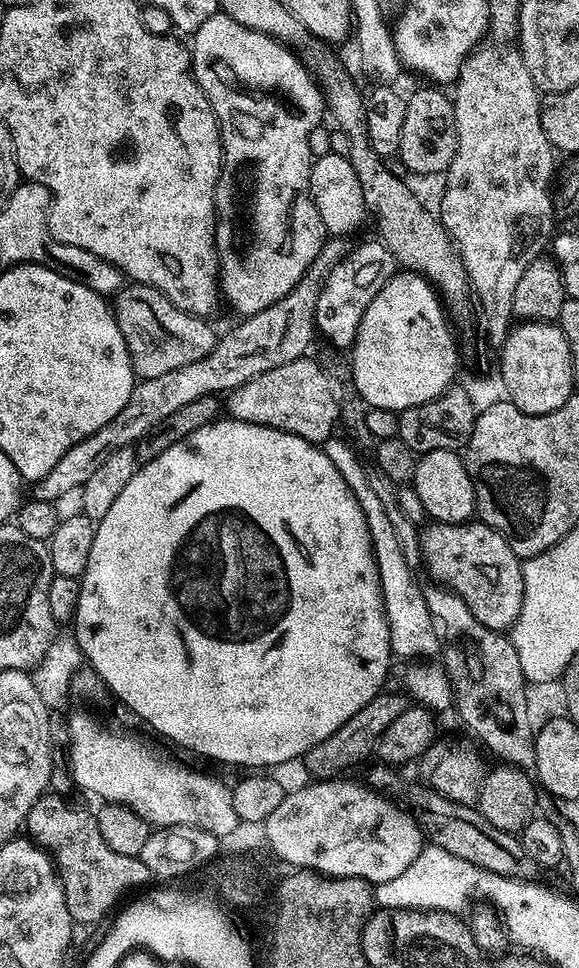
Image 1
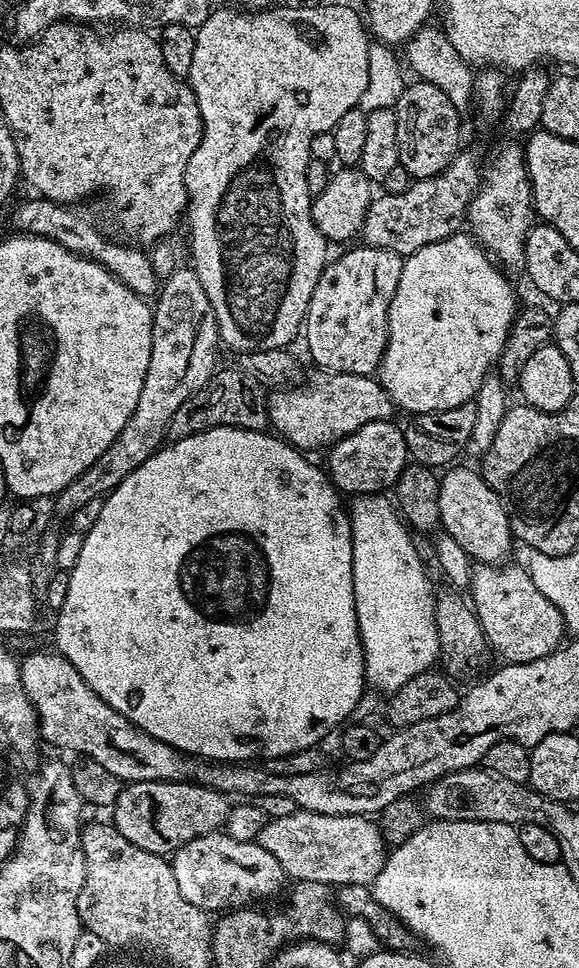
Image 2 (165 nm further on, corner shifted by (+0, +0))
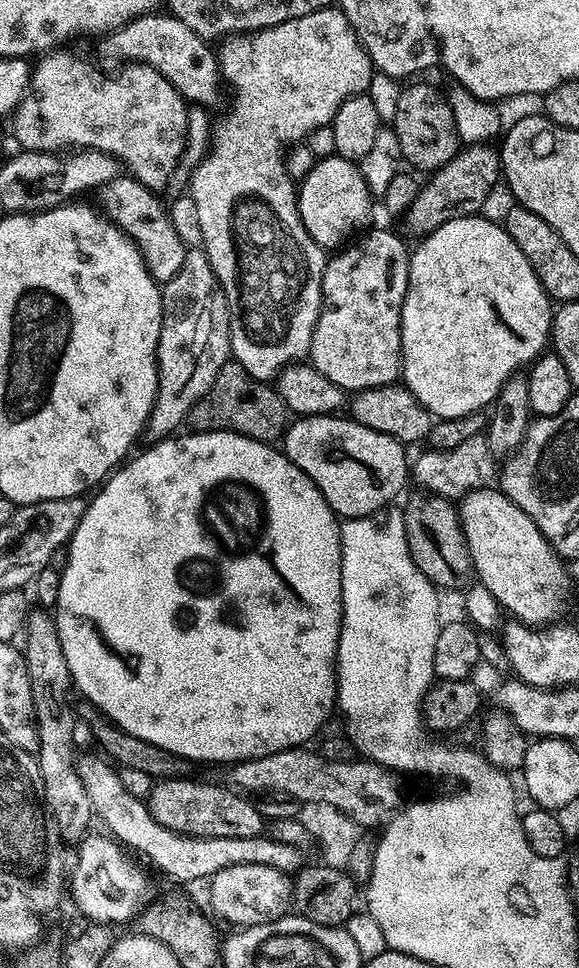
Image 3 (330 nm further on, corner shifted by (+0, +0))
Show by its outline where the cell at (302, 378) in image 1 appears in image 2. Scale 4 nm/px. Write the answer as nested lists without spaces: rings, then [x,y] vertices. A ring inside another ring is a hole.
[[[329,372],[320,374],[317,380],[310,380],[295,388],[273,391],[268,396],[269,425],[294,448],[323,449],[337,444],[344,436],[366,426],[366,422],[393,419],[394,405],[390,394],[386,394],[375,375]]]

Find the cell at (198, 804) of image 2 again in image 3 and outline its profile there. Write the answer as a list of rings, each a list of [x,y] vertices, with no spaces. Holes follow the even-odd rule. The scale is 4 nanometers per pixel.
[[[164,778],[153,783],[152,792],[148,795],[147,806],[150,814],[162,826],[187,836],[201,836],[202,838],[254,838],[263,836],[266,832],[266,821],[262,814],[252,805],[247,795],[237,794],[231,787],[218,788],[214,784],[198,784],[188,778]]]

